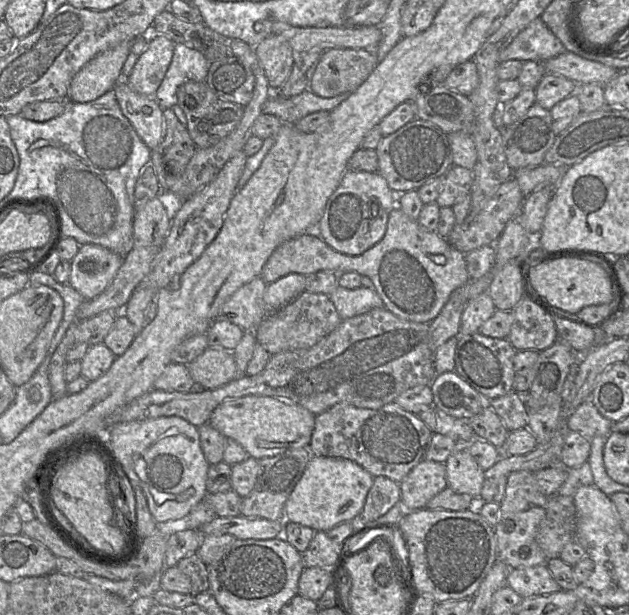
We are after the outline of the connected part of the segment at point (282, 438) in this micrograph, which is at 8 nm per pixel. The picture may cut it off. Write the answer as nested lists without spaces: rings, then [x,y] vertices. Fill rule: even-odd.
[[[246,395],[226,400],[212,412],[209,424],[239,443],[255,459],[274,457],[288,450],[307,447],[315,425],[315,415],[290,401],[270,396]]]

